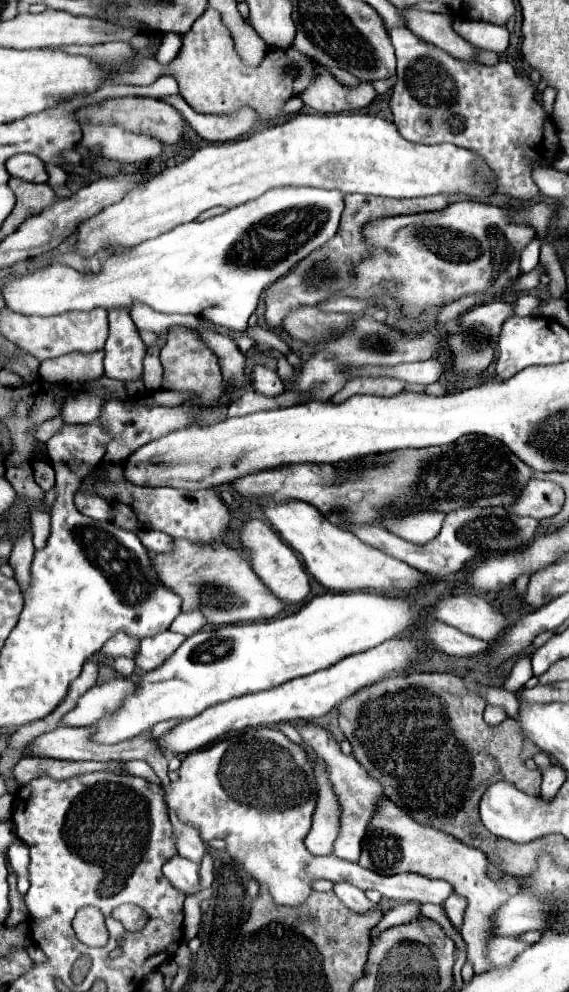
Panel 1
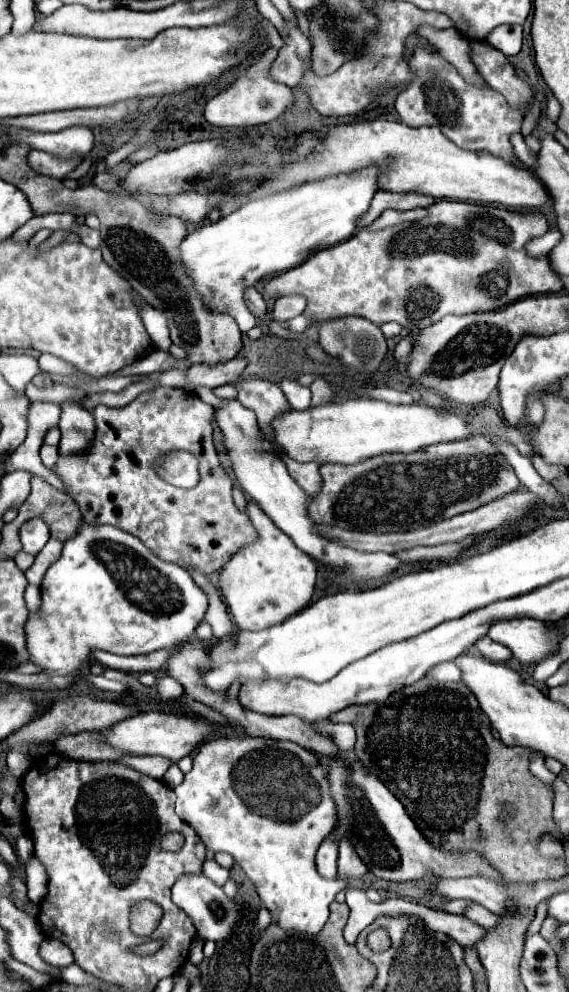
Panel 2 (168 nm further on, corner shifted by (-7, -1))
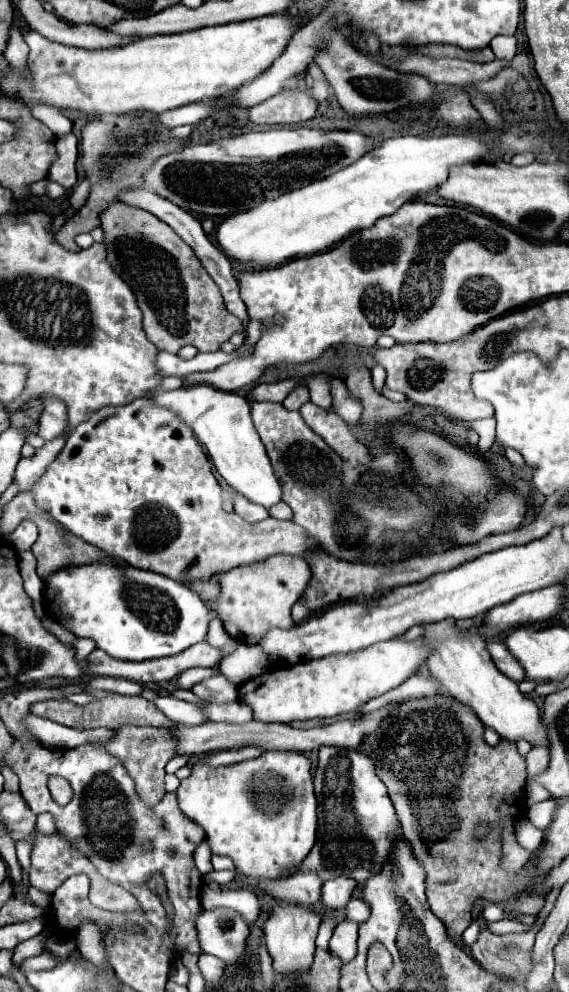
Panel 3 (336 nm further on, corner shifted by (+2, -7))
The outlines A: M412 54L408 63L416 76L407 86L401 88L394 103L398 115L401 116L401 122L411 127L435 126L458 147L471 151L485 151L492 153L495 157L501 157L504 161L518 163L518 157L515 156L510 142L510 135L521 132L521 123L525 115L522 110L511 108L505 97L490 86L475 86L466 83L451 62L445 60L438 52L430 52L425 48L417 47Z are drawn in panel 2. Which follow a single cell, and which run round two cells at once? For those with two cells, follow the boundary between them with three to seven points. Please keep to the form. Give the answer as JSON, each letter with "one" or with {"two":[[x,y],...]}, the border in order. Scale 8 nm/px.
{"A":"one"}

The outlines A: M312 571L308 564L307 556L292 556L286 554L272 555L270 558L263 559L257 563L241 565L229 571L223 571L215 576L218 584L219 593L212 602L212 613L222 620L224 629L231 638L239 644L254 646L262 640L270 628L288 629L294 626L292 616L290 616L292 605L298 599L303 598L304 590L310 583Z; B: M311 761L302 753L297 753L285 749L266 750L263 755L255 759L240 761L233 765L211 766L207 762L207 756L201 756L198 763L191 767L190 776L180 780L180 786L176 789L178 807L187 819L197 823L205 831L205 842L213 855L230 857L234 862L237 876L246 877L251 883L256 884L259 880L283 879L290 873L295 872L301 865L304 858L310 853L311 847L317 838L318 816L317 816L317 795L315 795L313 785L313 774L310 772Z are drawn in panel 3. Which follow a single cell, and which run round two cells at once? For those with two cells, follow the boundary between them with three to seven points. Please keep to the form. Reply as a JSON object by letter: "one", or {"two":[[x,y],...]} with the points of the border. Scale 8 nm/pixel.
{"A":"one","B":"one"}

